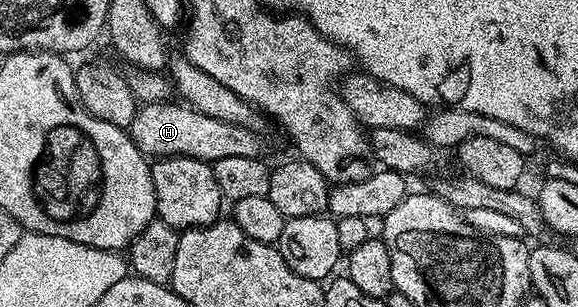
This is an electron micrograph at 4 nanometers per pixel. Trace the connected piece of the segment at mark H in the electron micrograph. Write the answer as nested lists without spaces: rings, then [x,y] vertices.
[[[161,101],[142,105],[134,116],[128,132],[138,150],[146,154],[147,158],[191,157],[213,163],[220,159],[229,159],[232,155],[244,159],[263,156],[262,141],[253,133],[253,128],[212,119],[212,115],[204,115],[185,103],[174,104]]]

